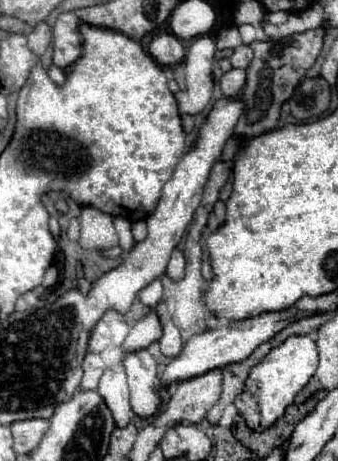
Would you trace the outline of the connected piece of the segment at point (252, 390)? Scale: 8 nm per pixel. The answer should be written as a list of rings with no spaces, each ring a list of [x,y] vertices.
[[[293,336],[287,338],[281,346],[273,348],[247,376],[243,392],[235,398],[235,406],[239,414],[245,418],[247,426],[253,432],[263,432],[271,424],[275,424],[285,408],[293,404],[297,392],[311,380],[317,370],[317,346],[309,336]]]

